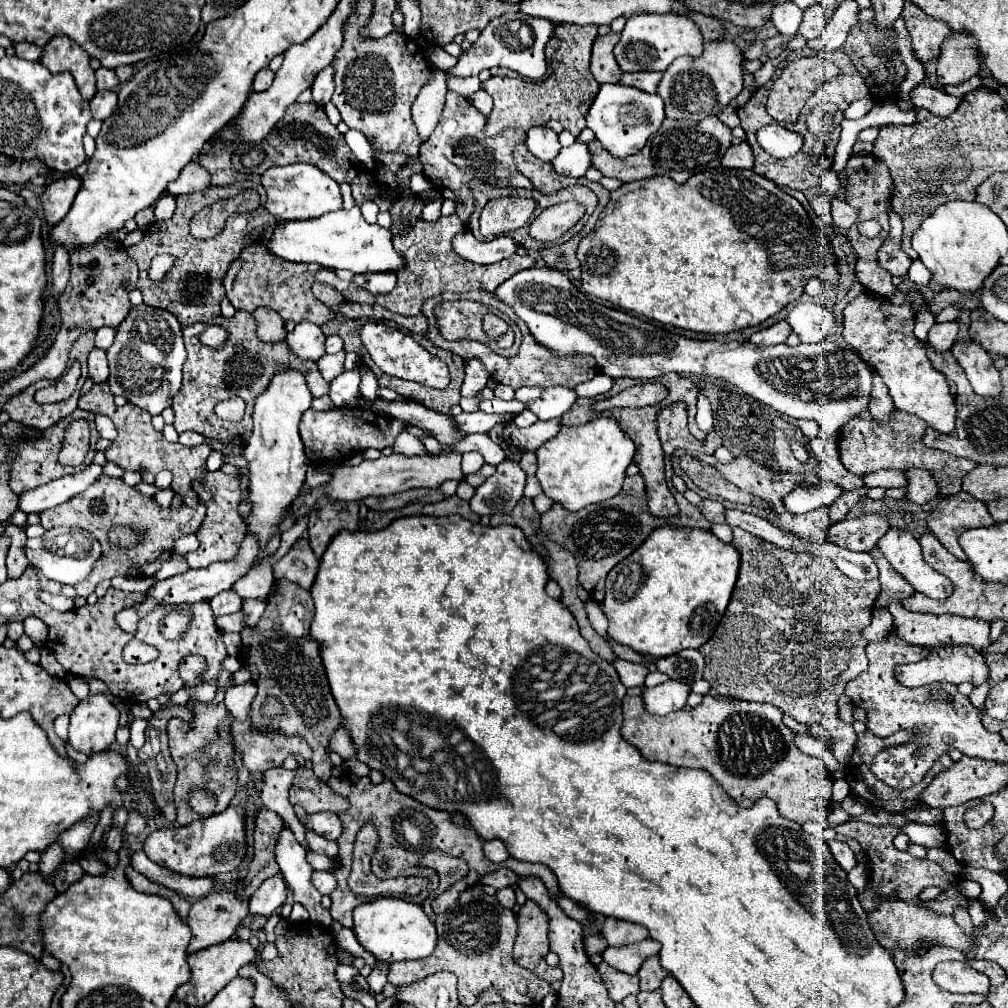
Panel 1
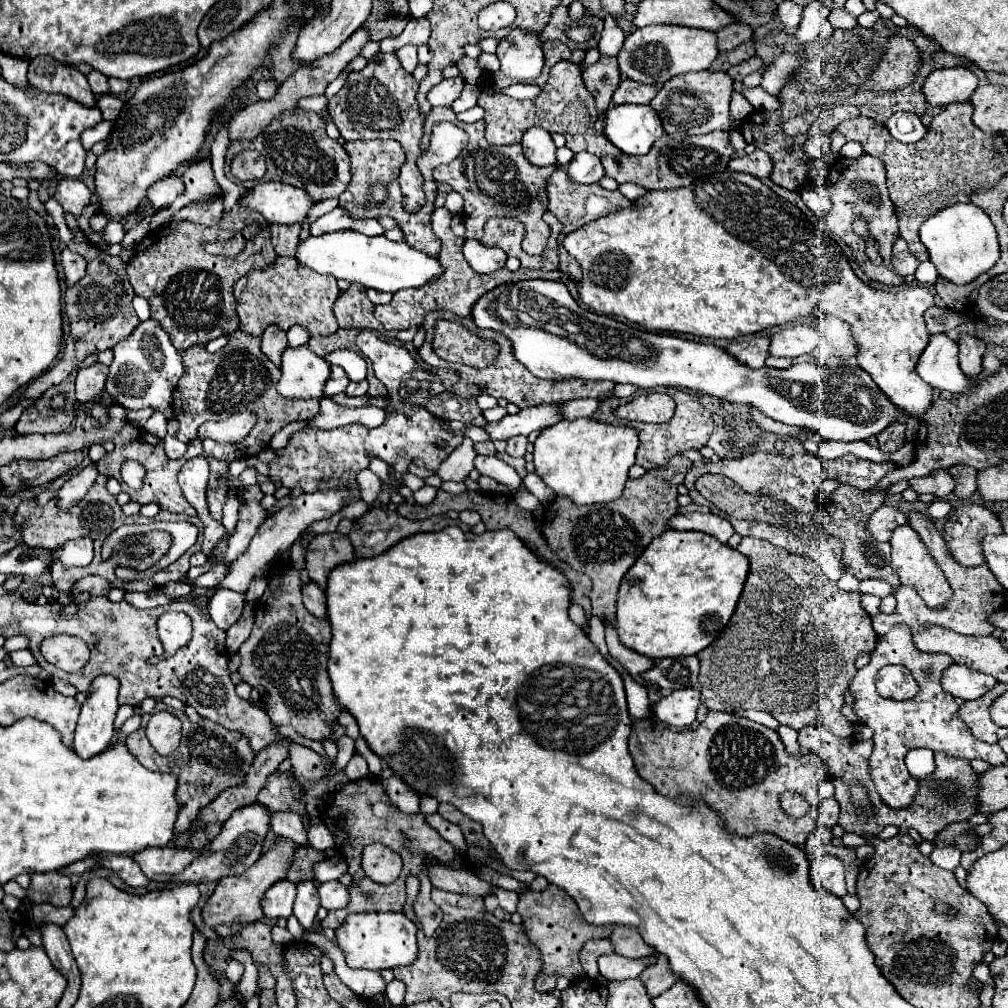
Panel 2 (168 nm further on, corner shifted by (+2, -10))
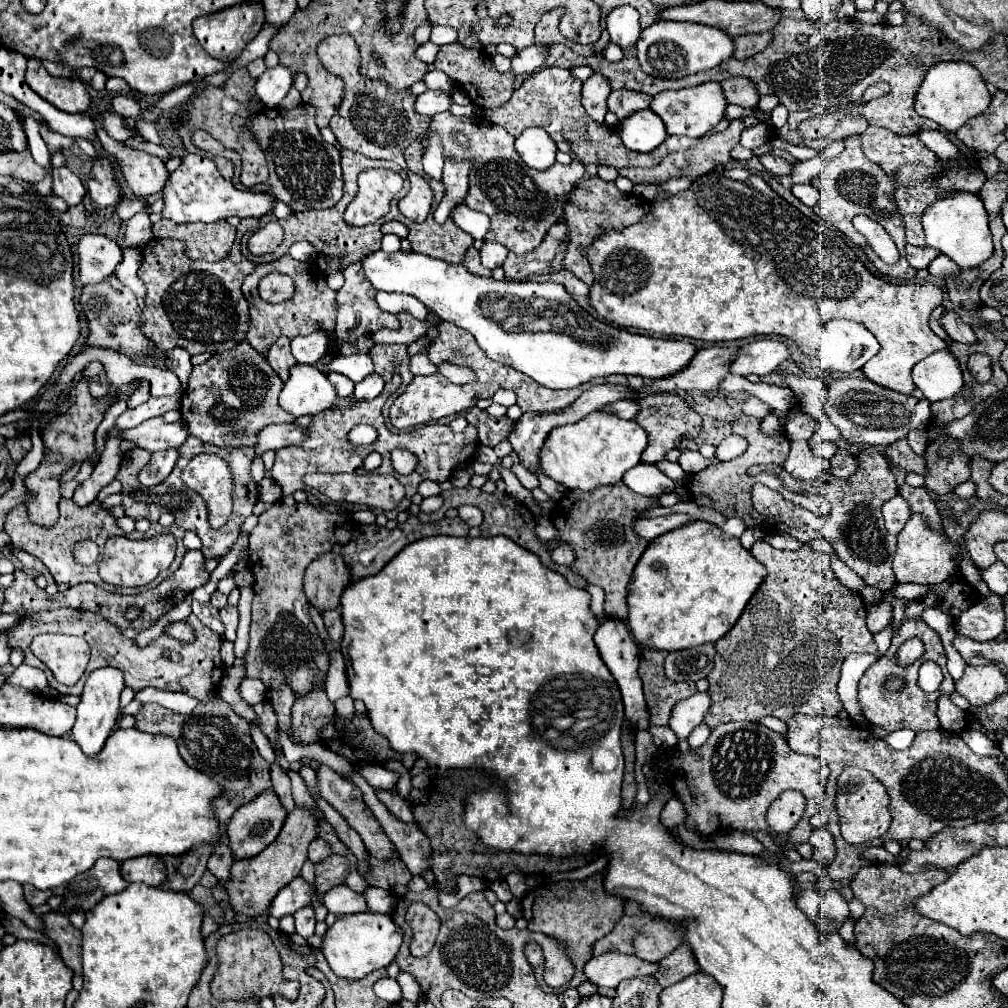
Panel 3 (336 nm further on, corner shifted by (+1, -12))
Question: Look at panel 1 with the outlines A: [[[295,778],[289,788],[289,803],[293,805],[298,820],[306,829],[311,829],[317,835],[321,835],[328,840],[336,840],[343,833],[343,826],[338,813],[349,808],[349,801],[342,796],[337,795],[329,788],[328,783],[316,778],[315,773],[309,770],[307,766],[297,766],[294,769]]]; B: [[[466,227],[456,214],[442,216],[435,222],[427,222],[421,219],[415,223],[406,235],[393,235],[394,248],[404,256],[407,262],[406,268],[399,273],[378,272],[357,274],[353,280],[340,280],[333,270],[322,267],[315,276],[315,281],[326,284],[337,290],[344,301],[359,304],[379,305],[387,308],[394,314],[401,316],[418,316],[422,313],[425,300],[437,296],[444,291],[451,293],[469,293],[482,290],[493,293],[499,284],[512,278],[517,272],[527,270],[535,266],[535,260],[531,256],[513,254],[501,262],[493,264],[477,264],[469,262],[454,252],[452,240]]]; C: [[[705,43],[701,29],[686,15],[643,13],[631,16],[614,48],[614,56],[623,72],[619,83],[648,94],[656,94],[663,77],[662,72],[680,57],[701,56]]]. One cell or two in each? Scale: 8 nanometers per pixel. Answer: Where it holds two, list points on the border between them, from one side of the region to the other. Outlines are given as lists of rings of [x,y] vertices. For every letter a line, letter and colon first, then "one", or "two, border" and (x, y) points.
A: two, border (294, 807), (300, 806), (309, 813), (317, 813), (323, 810), (337, 813)
B: two, border (396, 273), (395, 284), (386, 293), (373, 294), (352, 282)
C: two, border (623, 73), (639, 70), (653, 70), (661, 73)

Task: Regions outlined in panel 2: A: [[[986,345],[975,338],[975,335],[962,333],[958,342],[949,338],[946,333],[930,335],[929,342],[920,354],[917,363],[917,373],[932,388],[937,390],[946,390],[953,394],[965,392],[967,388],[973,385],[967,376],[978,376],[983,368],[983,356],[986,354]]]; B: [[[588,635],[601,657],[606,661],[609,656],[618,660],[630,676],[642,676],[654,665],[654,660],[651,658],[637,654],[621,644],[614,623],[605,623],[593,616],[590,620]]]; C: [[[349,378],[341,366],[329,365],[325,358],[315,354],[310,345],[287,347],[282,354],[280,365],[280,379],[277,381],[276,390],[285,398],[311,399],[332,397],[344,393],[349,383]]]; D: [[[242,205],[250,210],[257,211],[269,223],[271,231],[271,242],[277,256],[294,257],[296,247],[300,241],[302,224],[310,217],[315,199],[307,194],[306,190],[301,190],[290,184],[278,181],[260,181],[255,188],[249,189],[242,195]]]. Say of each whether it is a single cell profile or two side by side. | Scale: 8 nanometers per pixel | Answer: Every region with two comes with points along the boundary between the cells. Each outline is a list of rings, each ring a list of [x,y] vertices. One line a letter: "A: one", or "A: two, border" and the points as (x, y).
A: two, border (958, 342), (958, 365), (966, 376)
B: two, border (605, 623), (604, 636), (609, 655)
C: two, border (330, 365), (328, 377), (322, 387), (324, 396)
D: two, border (270, 225), (286, 224), (301, 225)

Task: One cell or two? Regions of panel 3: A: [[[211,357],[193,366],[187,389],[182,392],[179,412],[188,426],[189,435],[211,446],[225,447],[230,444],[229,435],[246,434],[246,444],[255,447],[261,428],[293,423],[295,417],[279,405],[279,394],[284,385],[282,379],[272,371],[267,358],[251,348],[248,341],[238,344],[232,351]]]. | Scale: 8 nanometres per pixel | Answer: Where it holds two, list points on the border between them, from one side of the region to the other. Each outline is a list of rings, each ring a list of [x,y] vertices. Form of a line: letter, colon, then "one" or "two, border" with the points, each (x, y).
A: one

